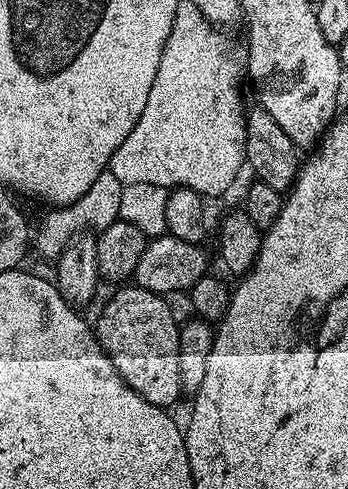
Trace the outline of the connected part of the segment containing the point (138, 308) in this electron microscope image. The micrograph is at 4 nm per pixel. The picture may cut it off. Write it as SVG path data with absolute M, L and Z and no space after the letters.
M140 287L121 289L101 309L95 325L95 341L109 356L115 371L126 385L152 405L170 407L183 397L181 387L181 331L179 321L173 318L173 309L166 298L159 293L151 293Z

